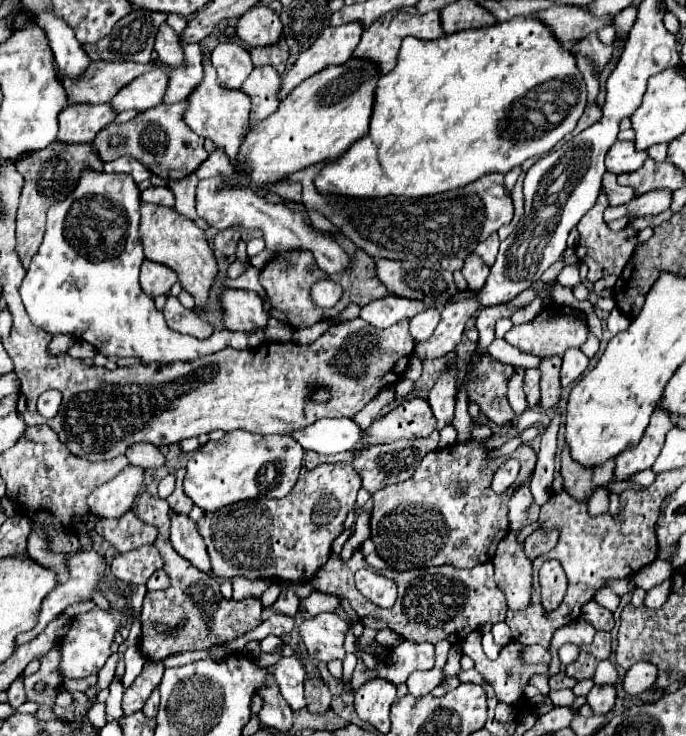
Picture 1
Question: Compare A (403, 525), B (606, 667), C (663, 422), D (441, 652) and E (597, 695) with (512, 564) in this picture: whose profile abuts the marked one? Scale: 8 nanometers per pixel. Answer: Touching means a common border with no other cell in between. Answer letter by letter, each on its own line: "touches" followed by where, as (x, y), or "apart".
A: touches (498, 544)
B: apart
C: apart
D: apart
E: apart

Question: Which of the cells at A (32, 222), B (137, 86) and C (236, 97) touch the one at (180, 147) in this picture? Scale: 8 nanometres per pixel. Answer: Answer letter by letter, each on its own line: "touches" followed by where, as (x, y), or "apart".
A: touches (96, 152)
B: touches (151, 107)
C: touches (188, 125)

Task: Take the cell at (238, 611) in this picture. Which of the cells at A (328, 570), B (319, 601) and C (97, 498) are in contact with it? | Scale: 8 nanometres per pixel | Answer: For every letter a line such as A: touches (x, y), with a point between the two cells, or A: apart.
A: apart
B: apart
C: touches (136, 500)

